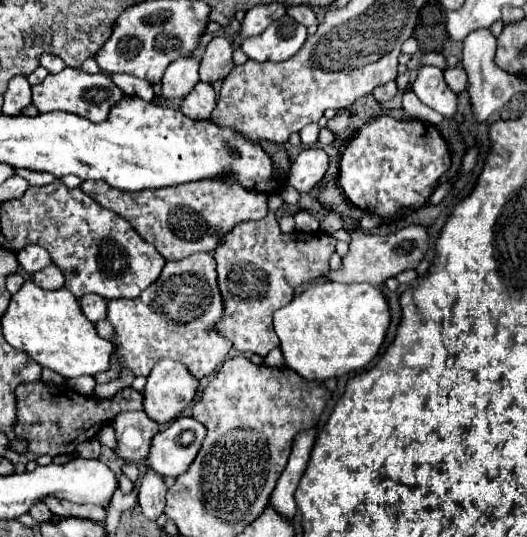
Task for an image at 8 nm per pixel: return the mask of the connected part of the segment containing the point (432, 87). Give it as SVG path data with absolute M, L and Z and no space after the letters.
M421 66L417 80L411 84L417 98L443 116L453 116L457 110L457 94L445 84L443 70L435 66Z

